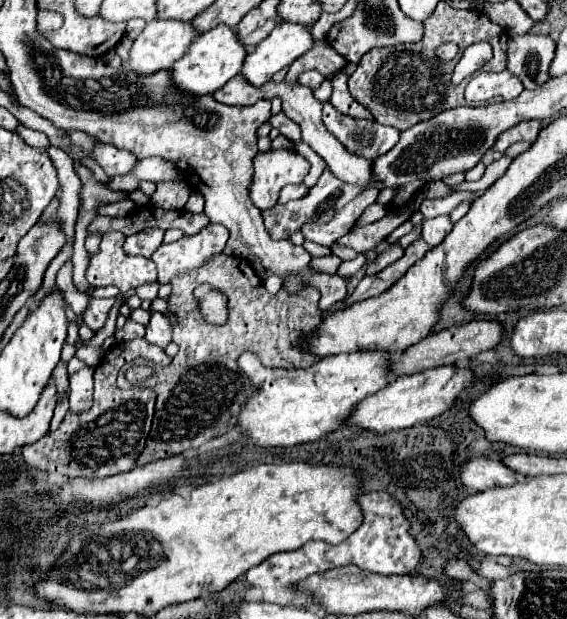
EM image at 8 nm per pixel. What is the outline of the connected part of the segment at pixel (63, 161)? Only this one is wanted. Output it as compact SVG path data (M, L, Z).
M49 147L47 149L57 173L59 173L59 209L57 215L61 217L63 225L65 225L65 233L67 239L71 239L75 235L75 221L79 215L79 189L81 189L81 181L79 175L73 169L73 161L71 157L67 157L65 151L57 149L57 147Z

